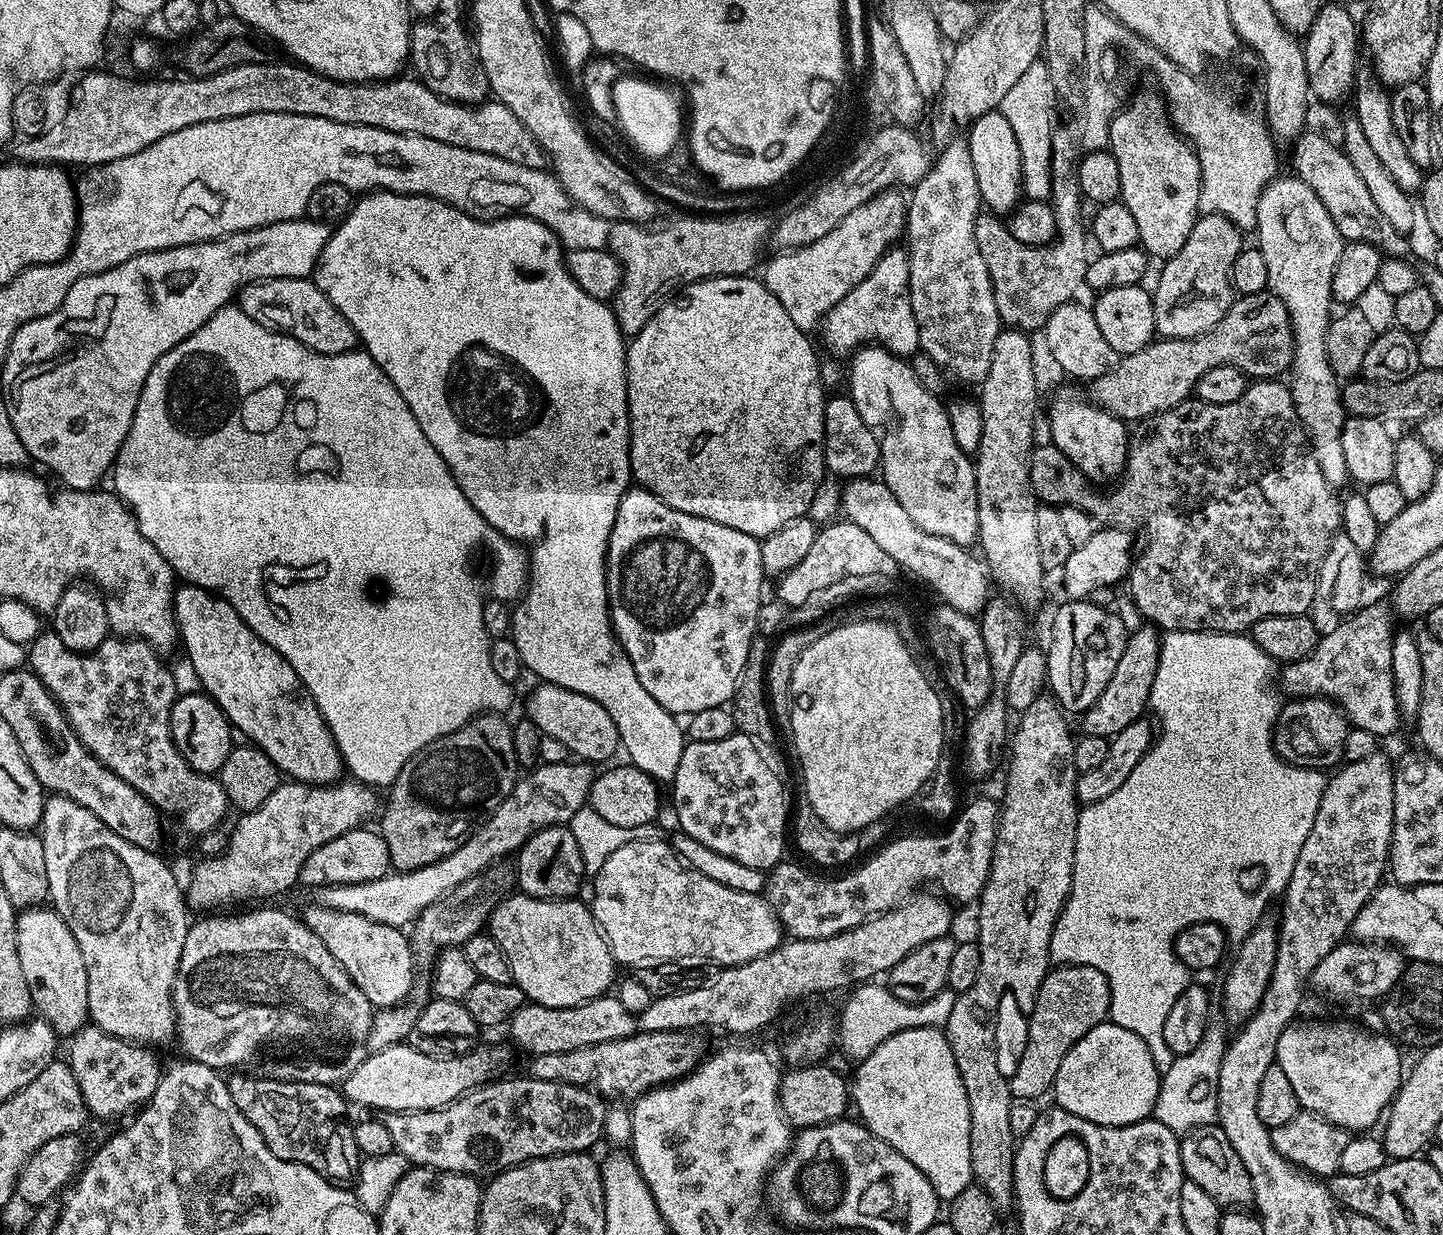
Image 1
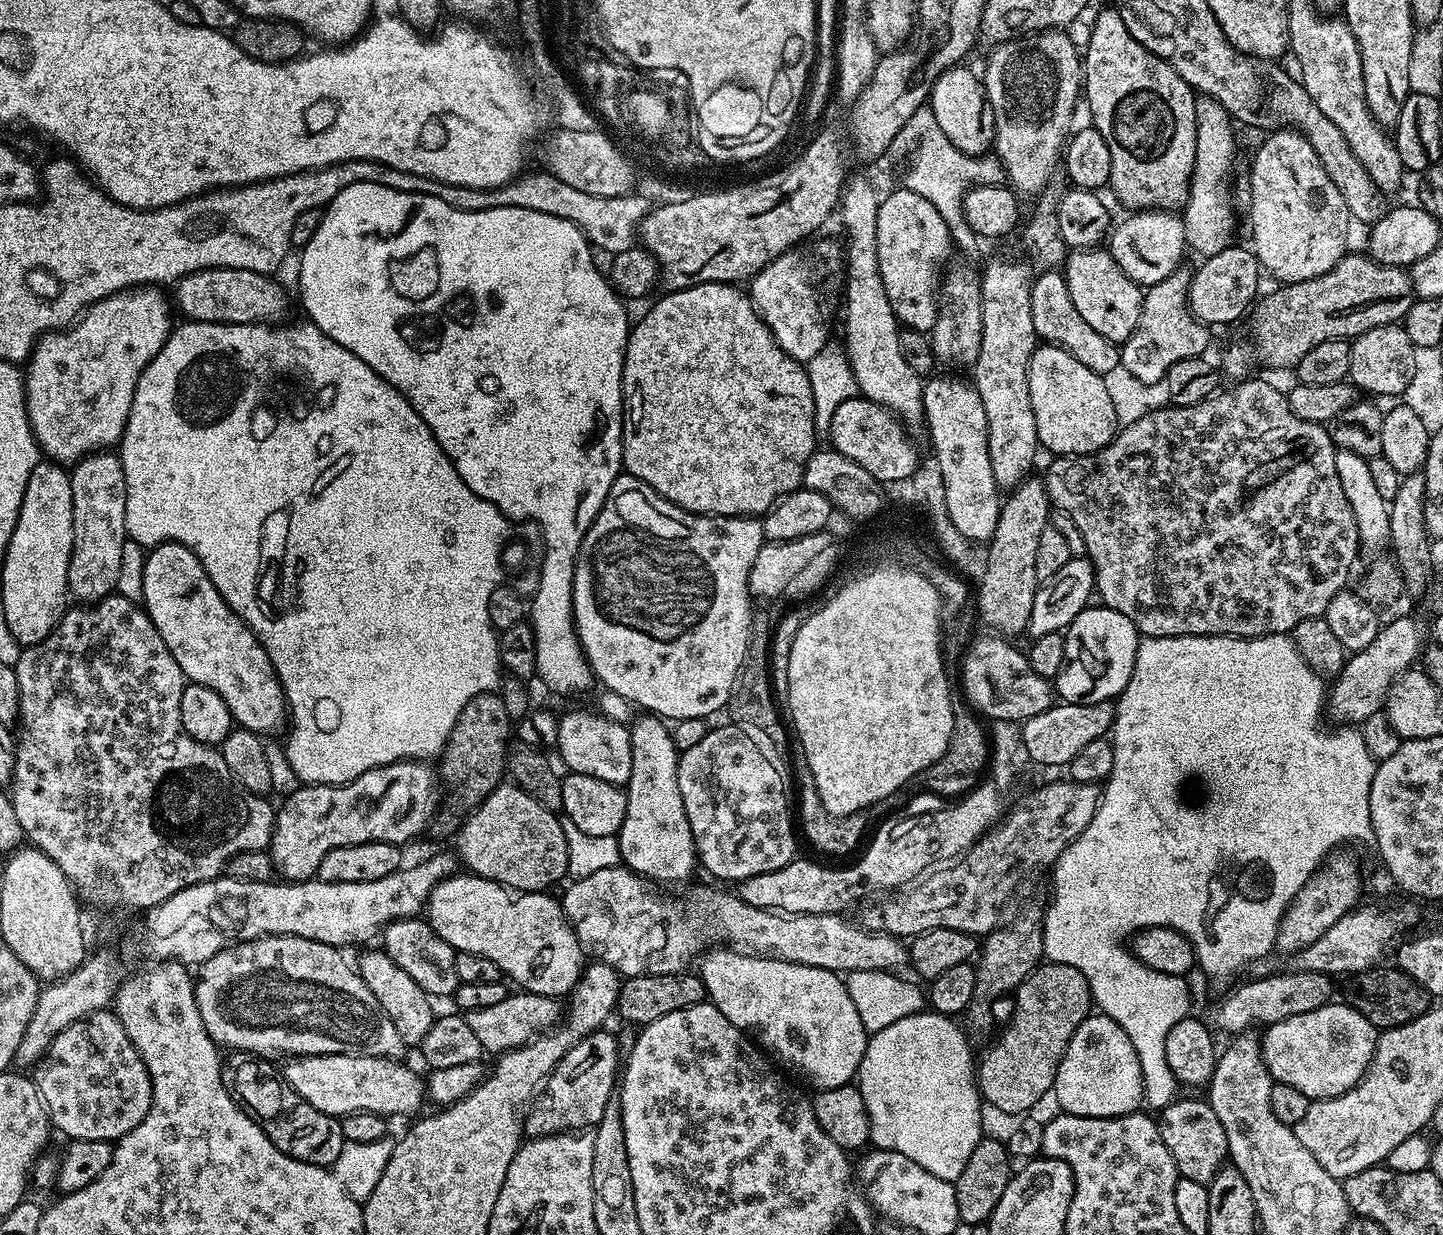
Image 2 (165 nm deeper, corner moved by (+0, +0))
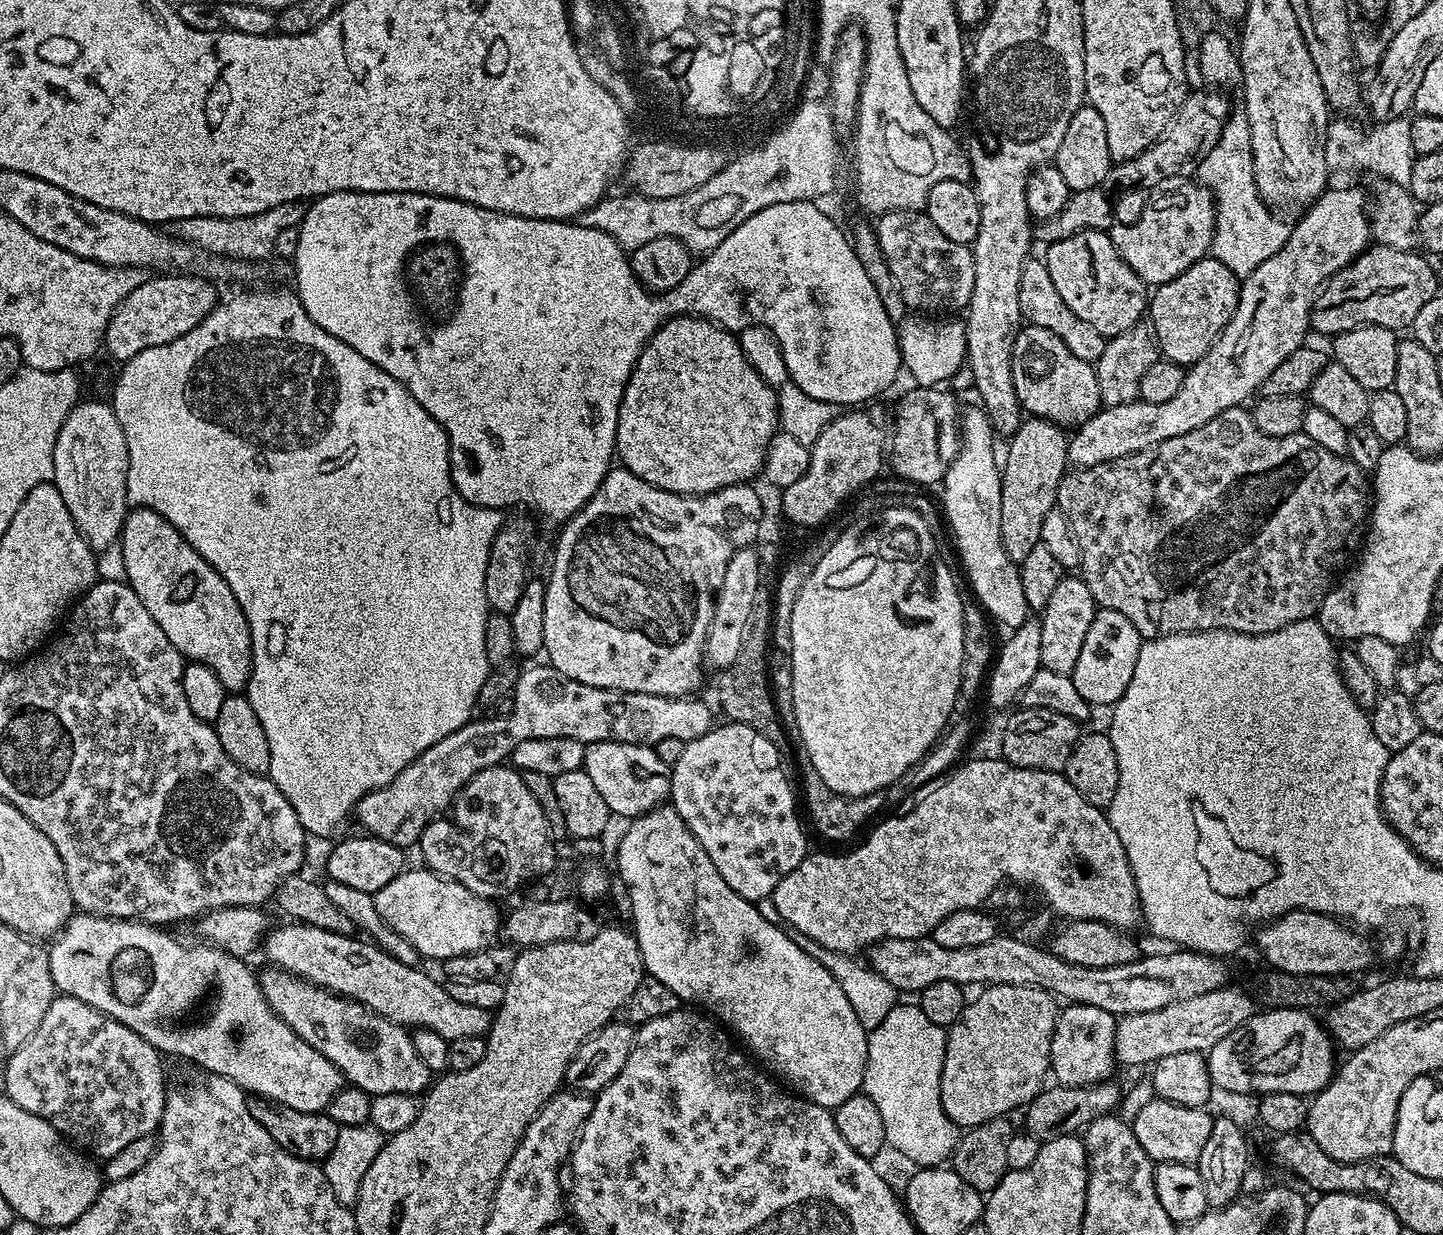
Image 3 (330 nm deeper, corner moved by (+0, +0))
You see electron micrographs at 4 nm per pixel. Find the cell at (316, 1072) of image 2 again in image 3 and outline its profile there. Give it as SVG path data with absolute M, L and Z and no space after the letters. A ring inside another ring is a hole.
M73 915L64 931L47 945L50 978L57 993L78 998L94 1006L94 1010L120 1020L165 1057L181 1056L205 1068L205 1073L230 1078L245 1093L294 1106L294 1110L324 1112L334 1094L345 1087L340 1068L282 1022L266 1002L257 973L252 973L241 957L213 948L208 942L183 944L168 932L171 931L139 920Z

